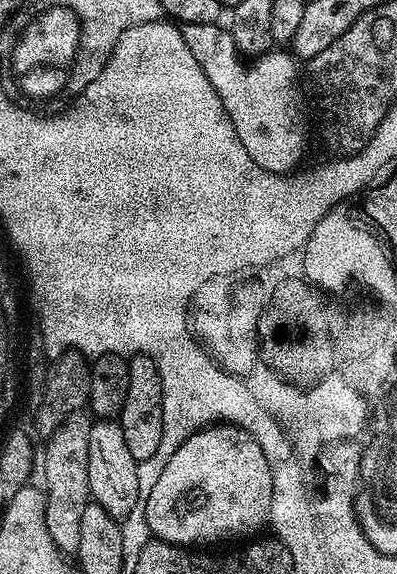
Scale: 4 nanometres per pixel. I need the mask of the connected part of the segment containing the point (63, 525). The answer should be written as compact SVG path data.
M78 419L64 427L63 431L51 435L51 439L45 444L45 450L41 455L41 471L43 467L43 479L47 482L45 494L45 529L49 529L49 537L53 539L53 545L64 556L74 556L81 545L81 517L85 513L88 503L92 502L89 489L89 429L92 421Z

